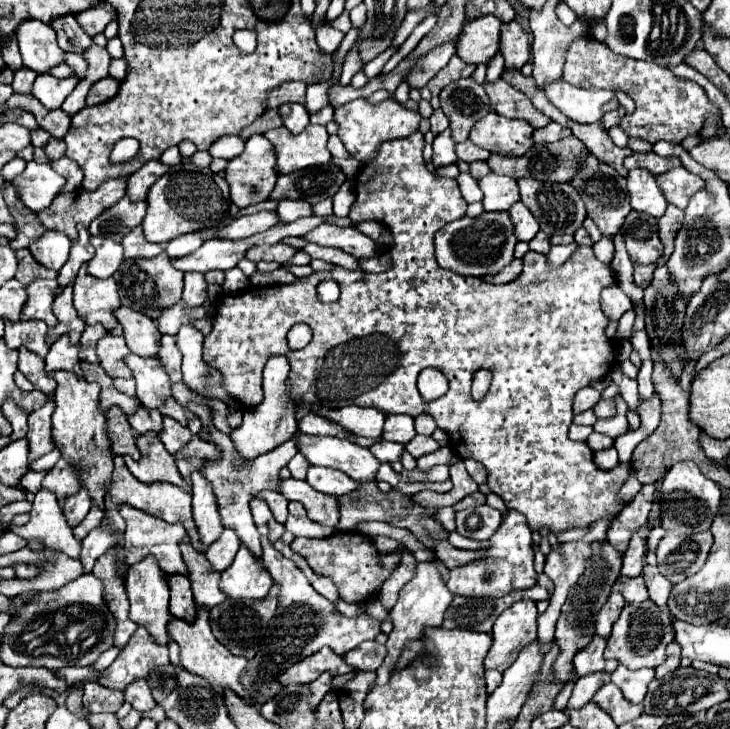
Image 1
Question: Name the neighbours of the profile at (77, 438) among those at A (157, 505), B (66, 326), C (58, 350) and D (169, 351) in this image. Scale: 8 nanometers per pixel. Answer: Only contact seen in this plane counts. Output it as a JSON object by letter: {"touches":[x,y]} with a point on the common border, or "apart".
{"A":{"touches":[111,474]},"B":"apart","C":{"touches":[66,370]},"D":"apart"}

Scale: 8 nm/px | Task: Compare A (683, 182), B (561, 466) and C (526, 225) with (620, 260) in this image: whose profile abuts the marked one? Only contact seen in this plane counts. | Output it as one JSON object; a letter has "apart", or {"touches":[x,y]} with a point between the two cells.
{"A":"apart","B":{"touches":[614,273]},"C":"apart"}

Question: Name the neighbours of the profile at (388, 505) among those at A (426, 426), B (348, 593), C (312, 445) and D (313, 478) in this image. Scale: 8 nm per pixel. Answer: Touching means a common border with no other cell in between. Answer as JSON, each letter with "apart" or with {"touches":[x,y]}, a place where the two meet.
{"A":"apart","B":{"touches":[346,531]},"C":{"touches":[365,480]},"D":{"touches":[349,492]}}

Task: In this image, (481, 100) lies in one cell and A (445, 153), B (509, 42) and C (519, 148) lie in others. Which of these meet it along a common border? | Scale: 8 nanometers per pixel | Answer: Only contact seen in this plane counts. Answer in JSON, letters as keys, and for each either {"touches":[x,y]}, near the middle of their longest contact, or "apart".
{"A":{"touches":[451,136]},"B":"apart","C":{"touches":[475,122]}}

